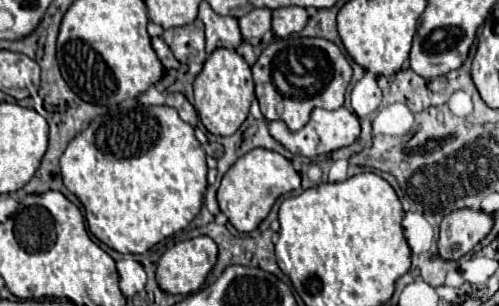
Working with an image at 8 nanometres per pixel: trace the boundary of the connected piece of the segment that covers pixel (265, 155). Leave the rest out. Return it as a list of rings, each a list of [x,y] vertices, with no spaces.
[[[253,149],[239,157],[231,169],[223,175],[219,191],[217,191],[217,201],[221,211],[227,215],[229,223],[237,231],[253,231],[271,211],[273,203],[291,191],[301,189],[301,177],[293,169],[291,161],[285,159],[283,155],[269,151],[269,149]]]

